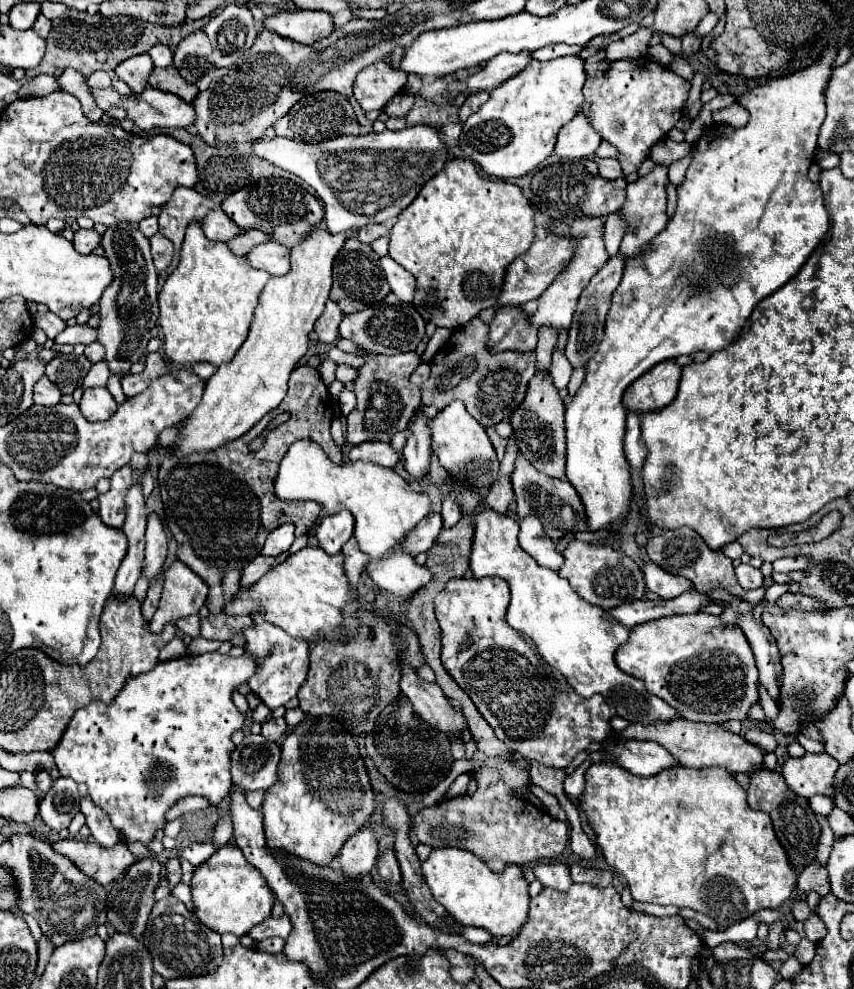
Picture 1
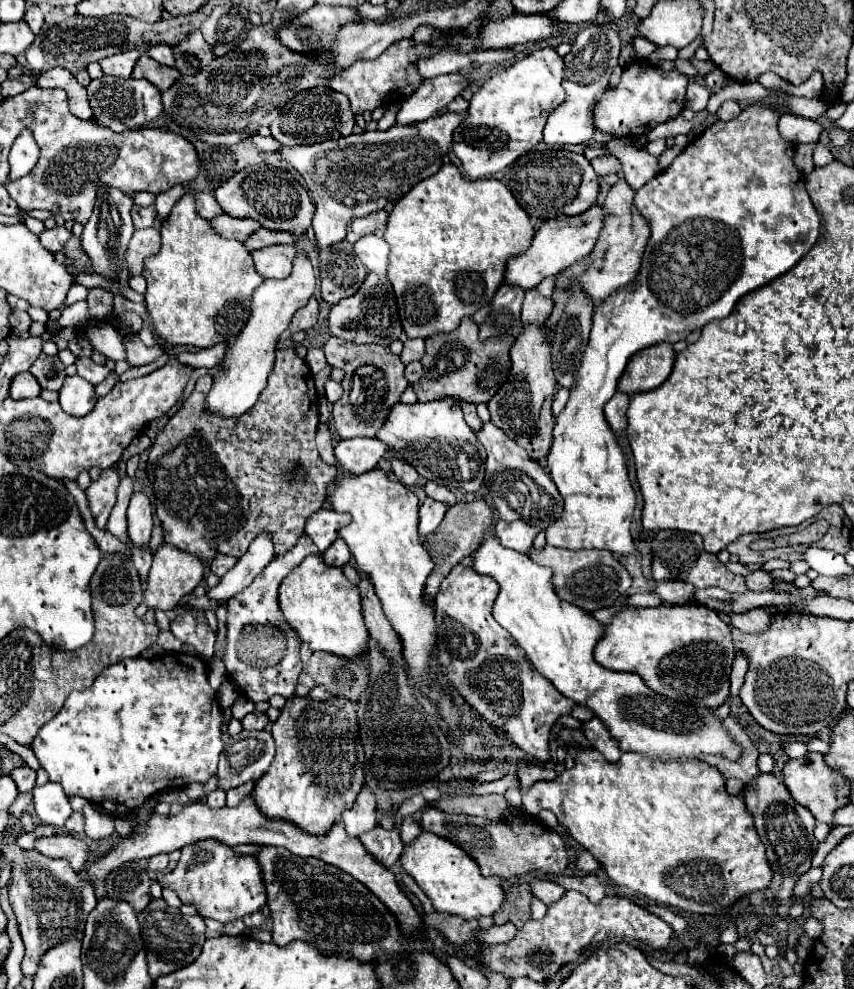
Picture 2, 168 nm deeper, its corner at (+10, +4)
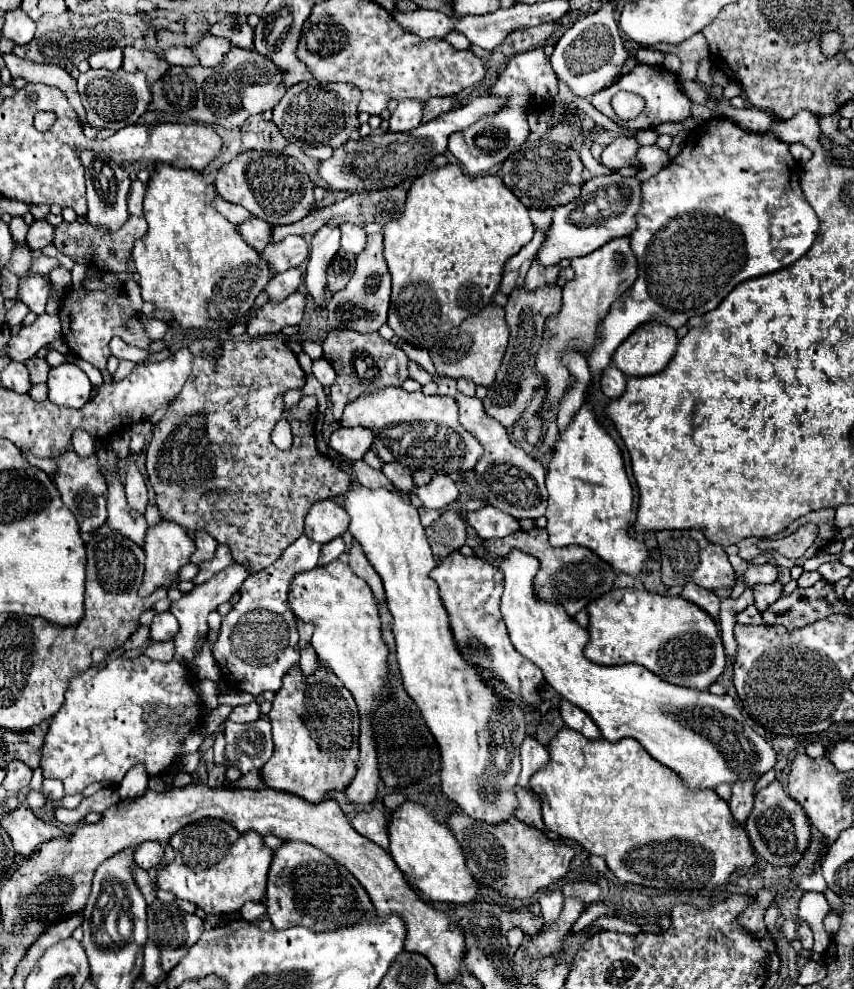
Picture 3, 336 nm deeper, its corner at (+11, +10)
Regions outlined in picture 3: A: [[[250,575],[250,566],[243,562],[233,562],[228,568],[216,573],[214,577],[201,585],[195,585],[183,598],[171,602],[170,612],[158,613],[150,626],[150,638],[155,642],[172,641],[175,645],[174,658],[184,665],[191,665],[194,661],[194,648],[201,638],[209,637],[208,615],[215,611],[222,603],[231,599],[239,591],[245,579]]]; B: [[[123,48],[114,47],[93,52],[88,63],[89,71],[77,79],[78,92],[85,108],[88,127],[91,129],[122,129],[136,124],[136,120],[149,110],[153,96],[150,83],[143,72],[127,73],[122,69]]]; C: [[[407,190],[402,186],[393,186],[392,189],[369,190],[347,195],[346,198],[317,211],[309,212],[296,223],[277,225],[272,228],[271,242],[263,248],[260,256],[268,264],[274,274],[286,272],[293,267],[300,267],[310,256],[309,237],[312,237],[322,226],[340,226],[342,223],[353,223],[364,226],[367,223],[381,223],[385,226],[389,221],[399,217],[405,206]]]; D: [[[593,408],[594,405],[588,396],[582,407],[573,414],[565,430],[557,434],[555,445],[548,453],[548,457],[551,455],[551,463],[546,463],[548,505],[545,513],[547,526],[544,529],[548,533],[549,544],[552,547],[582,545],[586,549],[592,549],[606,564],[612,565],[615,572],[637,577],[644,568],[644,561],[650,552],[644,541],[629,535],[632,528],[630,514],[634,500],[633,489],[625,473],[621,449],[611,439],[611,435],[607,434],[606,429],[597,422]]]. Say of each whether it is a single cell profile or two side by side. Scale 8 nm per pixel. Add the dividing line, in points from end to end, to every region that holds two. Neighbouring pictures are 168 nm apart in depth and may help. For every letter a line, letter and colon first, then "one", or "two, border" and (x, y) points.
A: two, border (170, 611), (179, 625), (179, 629), (172, 640)
B: two, border (91, 68), (107, 68), (109, 70), (121, 68)
C: two, border (306, 238), (289, 234), (280, 240), (271, 242)
D: one

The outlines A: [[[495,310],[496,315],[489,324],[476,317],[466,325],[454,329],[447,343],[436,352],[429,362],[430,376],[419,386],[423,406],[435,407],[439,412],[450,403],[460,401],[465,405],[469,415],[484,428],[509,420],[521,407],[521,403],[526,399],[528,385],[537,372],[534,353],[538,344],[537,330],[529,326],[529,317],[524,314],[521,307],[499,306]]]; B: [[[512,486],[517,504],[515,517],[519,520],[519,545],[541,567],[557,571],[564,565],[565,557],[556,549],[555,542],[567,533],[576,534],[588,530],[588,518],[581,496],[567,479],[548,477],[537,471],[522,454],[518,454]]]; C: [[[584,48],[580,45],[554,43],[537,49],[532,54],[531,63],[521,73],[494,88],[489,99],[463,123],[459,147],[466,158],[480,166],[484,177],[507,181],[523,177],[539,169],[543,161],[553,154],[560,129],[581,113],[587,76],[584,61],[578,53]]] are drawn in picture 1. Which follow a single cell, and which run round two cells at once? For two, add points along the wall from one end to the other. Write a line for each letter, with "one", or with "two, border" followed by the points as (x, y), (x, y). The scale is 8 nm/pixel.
A: two, border (489, 324), (486, 347), (491, 352), (508, 350), (533, 352)
B: two, border (519, 520), (524, 515), (533, 514), (541, 523), (546, 535), (555, 541)
C: two, border (577, 55), (557, 56), (549, 60), (533, 59)

